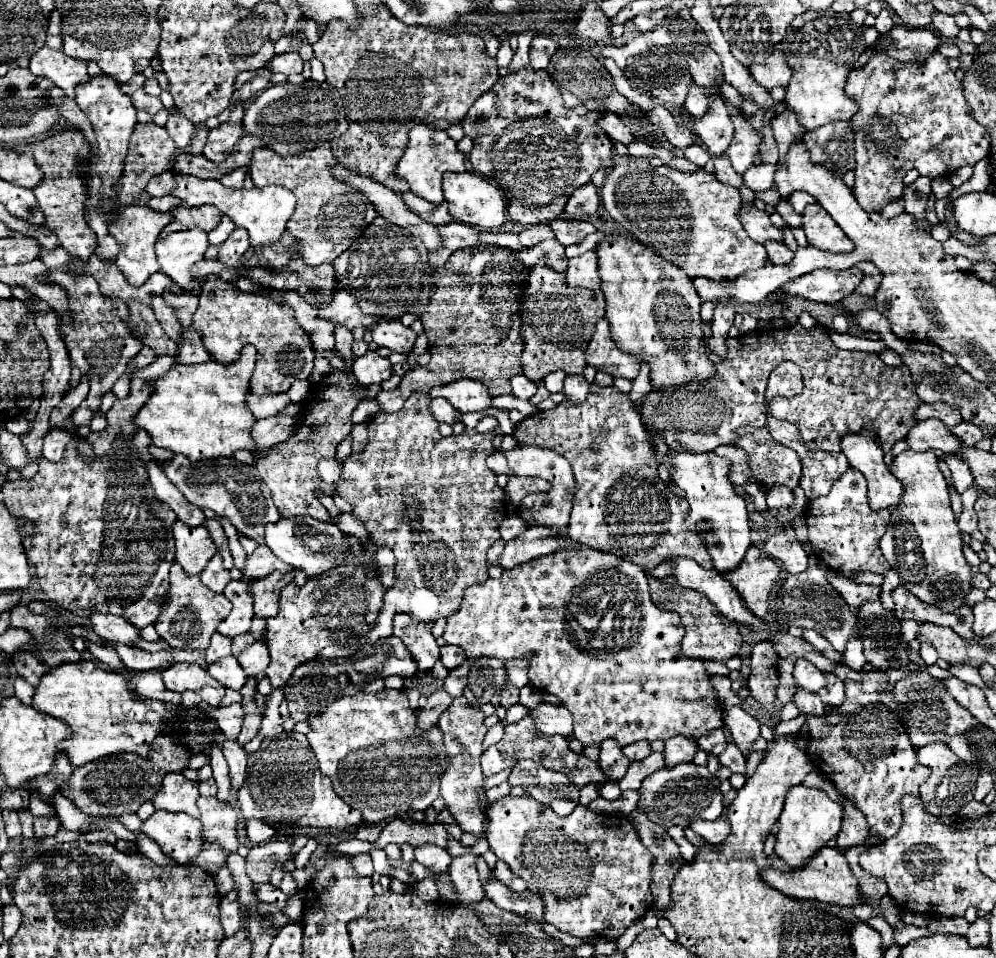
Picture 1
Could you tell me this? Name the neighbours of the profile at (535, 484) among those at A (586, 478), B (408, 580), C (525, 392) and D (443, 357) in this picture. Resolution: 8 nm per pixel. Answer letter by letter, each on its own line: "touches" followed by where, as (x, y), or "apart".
A: apart
B: touches (505, 497)
C: apart
D: apart

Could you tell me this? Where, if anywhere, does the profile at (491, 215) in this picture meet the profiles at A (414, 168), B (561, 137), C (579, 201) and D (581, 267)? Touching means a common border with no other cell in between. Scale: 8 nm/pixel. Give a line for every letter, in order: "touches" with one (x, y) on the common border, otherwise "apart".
A: touches (442, 179)
B: touches (487, 178)
C: apart
D: apart

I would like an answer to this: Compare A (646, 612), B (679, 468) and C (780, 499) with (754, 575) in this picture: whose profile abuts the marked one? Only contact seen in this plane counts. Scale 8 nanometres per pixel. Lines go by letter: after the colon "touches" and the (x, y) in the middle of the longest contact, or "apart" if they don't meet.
A: apart
B: touches (740, 563)
C: apart

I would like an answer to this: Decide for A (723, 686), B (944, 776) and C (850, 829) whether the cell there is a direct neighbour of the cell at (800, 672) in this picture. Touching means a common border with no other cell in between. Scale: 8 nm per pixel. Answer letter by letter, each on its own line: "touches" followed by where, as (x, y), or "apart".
A: apart
B: apart
C: apart

